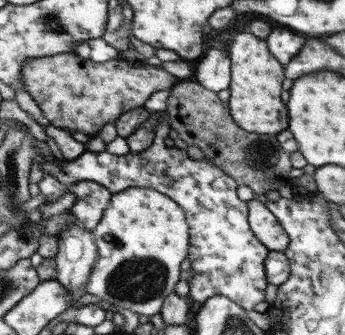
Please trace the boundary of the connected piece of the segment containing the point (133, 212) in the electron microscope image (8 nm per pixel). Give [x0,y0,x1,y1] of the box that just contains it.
[84,187,191,317]

